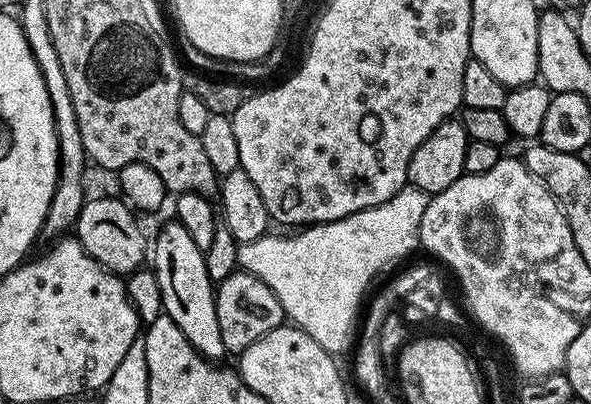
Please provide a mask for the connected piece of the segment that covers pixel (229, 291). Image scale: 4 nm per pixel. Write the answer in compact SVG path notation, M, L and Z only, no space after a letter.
M237 271L230 274L218 282L214 292L218 328L224 348L229 354L238 355L246 351L246 347L250 347L250 343L258 343L258 339L262 339L266 331L274 331L279 325L285 324L284 308L278 295L274 295L274 291L270 291L270 287L262 283L262 279L250 272Z

